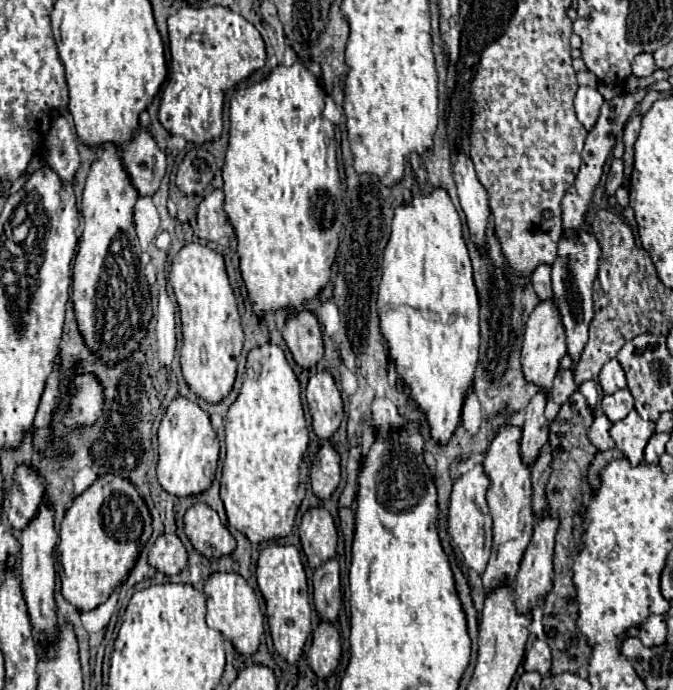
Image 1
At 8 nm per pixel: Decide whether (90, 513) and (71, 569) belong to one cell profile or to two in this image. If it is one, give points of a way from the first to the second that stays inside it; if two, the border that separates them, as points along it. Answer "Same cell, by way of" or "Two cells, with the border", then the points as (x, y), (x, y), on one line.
Same cell, by way of (68, 555)

